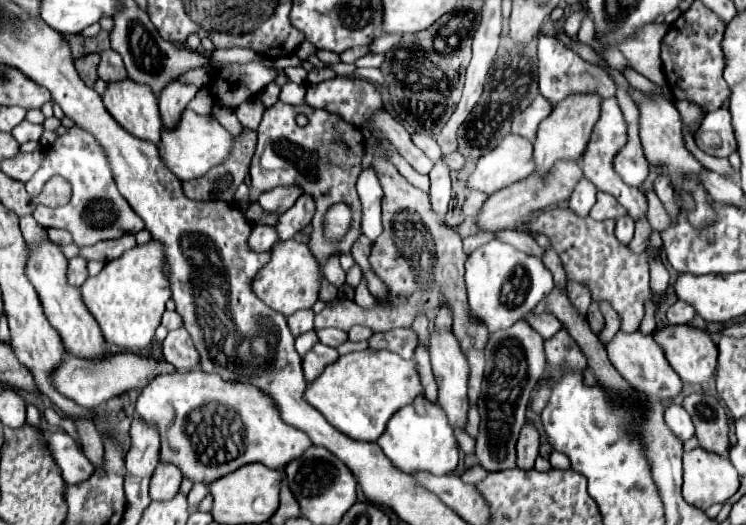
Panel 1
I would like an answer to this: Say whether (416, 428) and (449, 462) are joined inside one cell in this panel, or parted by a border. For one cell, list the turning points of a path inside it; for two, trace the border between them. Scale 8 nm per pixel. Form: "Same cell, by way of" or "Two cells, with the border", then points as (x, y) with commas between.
Same cell, by way of (425, 456)

